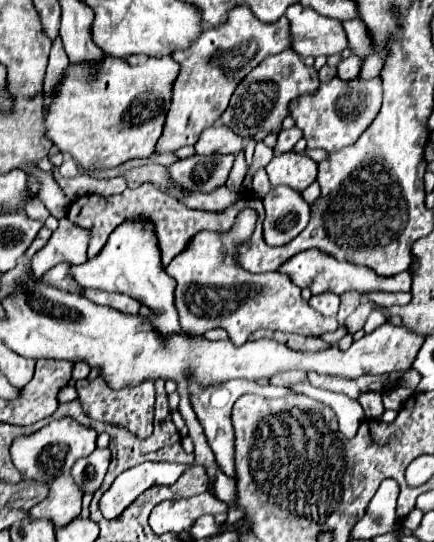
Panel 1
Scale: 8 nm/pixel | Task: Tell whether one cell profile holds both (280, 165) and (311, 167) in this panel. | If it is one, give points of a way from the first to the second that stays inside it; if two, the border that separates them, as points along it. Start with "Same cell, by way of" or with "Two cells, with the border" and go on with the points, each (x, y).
Same cell, by way of (287, 163), (296, 175)

